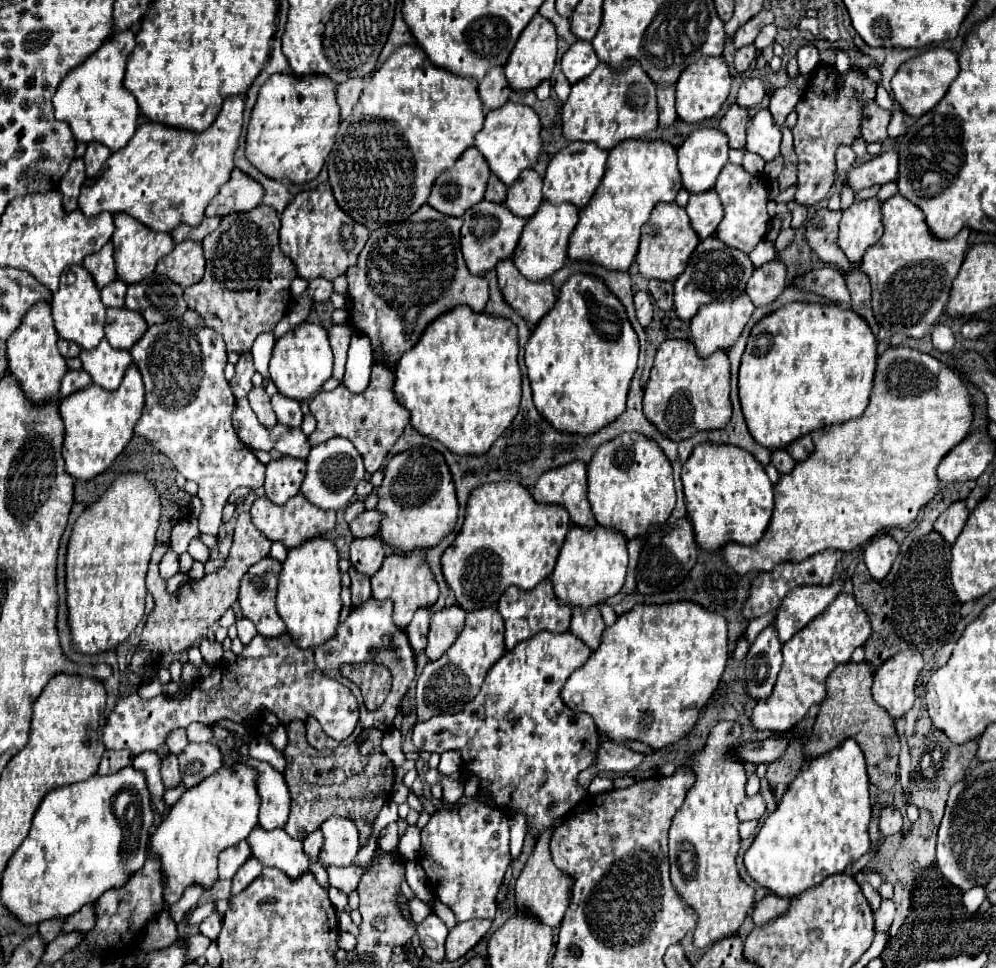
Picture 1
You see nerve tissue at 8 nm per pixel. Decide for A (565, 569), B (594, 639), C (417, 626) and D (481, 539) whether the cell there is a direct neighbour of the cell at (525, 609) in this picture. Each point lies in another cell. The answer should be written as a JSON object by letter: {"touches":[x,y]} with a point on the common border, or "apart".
{"A":{"touches":[555,596]},"B":{"touches":[570,619]},"C":"apart","D":{"touches":[519,589]}}

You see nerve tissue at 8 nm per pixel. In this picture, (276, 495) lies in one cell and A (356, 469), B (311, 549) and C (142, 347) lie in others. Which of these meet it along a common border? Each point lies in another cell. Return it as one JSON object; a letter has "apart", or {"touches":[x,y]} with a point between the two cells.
{"A":{"touches":[303,476]},"B":"apart","C":{"touches":[264,475]}}

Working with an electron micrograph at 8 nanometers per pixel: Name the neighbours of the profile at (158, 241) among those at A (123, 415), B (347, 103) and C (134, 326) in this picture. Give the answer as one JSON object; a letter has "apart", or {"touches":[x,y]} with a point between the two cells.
{"A":"apart","B":"apart","C":"apart"}

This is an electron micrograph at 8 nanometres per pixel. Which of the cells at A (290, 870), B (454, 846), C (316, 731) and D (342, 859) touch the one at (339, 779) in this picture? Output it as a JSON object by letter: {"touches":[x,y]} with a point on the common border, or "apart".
{"A":{"touches":[291,836]},"B":"apart","C":{"touches":[312,745]},"D":{"touches":[351,819]}}

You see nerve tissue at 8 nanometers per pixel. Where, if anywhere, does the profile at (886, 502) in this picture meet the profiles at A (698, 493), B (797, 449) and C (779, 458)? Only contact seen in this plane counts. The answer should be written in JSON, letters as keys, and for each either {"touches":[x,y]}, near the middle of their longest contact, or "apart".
{"A":{"touches":[765,530]},"B":{"touches":[811,452]},"C":{"touches":[790,471]}}

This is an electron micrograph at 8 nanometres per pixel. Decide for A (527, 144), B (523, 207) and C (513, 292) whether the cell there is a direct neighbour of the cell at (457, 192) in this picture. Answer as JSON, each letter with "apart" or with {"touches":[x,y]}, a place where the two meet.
{"A":{"touches":[483,157]},"B":"apart","C":"apart"}

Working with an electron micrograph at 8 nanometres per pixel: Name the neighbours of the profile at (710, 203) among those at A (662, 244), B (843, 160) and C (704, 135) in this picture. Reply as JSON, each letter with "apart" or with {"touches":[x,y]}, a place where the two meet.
{"A":{"touches":[691,224]},"B":"apart","C":{"touches":[703,192]}}

